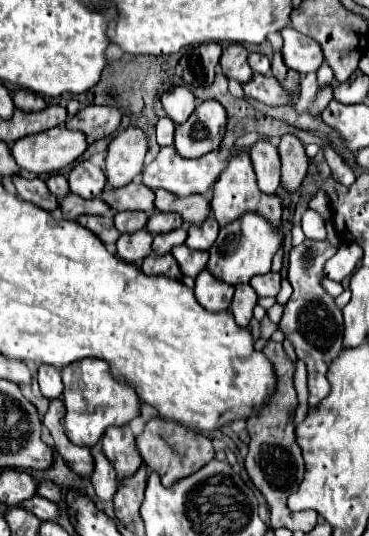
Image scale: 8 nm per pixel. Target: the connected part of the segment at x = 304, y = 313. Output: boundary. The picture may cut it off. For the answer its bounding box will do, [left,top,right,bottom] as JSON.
[278,240,344,408]

